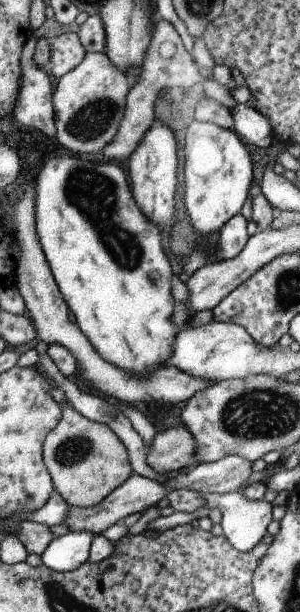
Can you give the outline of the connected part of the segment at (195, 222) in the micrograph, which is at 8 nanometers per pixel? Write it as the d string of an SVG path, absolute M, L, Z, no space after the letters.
M202 120L191 121L185 143L185 204L191 224L201 235L212 235L237 213L252 185L252 157L234 129Z

